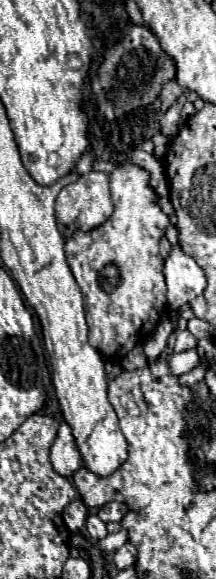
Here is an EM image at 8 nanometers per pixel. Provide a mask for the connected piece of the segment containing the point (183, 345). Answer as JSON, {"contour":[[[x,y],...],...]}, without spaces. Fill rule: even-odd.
{"contour":[[[180,331],[176,335],[176,345],[174,345],[174,353],[182,353],[182,351],[188,351],[188,349],[194,349],[196,347],[196,339],[190,331]]]}

